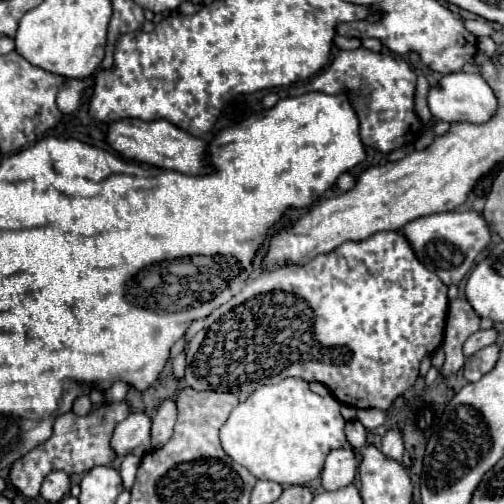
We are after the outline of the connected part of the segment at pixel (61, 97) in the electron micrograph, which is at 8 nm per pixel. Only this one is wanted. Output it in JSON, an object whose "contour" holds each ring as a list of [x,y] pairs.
{"contour":[[[65,80],[57,94],[57,108],[63,114],[71,114],[79,106],[79,92],[89,86],[89,80]]]}

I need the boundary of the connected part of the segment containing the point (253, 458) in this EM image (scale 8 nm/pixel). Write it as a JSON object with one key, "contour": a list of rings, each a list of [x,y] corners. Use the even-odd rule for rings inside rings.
{"contour":[[[285,378],[279,384],[257,388],[245,402],[241,402],[237,408],[233,408],[231,416],[227,418],[225,426],[221,428],[221,444],[223,444],[223,450],[237,464],[245,466],[255,478],[273,480],[285,488],[285,486],[305,484],[305,482],[315,480],[323,470],[327,454],[335,448],[349,446],[343,426],[345,426],[345,420],[339,414],[339,402],[331,394],[319,396],[319,394],[311,392],[311,388],[305,380]]]}

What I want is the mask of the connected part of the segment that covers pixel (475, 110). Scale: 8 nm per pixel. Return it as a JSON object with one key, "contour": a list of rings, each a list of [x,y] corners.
{"contour":[[[453,72],[441,78],[441,82],[431,88],[429,96],[429,110],[433,118],[443,122],[469,122],[469,124],[485,124],[497,110],[497,98],[485,78],[481,74],[467,74],[467,72]]]}

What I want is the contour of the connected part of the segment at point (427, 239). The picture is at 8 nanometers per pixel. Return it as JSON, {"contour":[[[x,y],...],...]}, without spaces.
{"contour":[[[475,210],[465,212],[441,212],[417,218],[401,228],[403,236],[411,244],[419,262],[439,276],[439,280],[447,286],[459,284],[475,264],[477,254],[491,242],[489,226],[485,218]]]}

